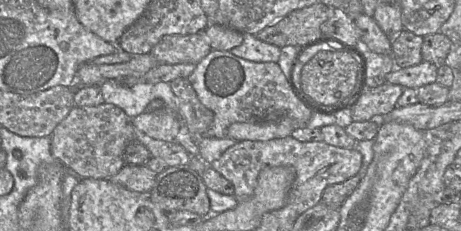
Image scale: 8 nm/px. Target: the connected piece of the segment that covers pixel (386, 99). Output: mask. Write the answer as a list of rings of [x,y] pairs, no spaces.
[[[383,83],[366,88],[357,104],[347,112],[353,121],[383,118],[397,106],[397,100],[405,88],[401,85]]]

